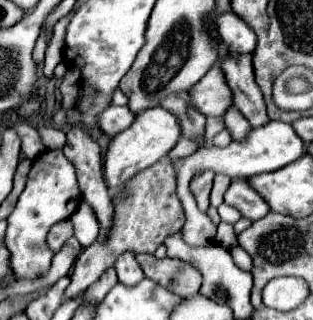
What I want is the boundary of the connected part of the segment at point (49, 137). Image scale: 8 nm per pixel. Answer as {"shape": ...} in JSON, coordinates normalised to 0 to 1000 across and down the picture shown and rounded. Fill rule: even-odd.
{"shape":[[[125,391],[118,397],[131,428],[137,428],[137,447],[150,466],[195,466],[208,453],[208,416],[195,403],[169,403],[169,397],[137,397]]]}

